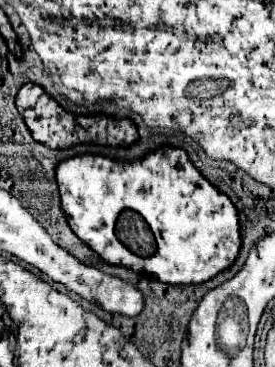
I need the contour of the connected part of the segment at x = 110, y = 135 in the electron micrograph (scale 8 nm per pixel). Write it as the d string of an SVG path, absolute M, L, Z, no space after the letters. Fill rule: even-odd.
M24 84L16 96L16 108L22 114L32 138L36 142L44 142L44 146L52 150L66 150L76 144L102 144L102 146L132 146L138 142L136 124L128 118L114 120L108 116L74 116L66 112L56 100L52 100L38 84Z

